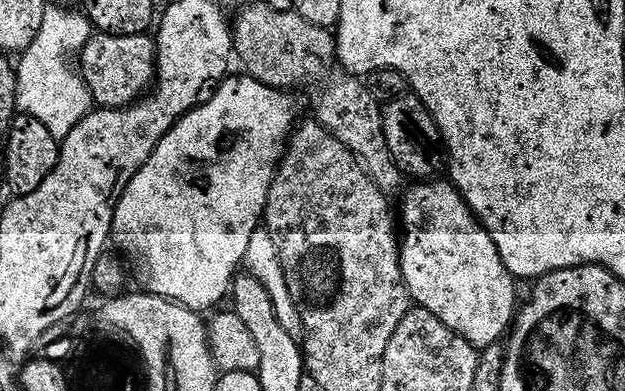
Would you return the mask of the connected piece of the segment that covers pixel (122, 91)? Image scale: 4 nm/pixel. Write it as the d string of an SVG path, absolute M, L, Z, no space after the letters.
M99 31L78 50L77 72L96 106L104 109L126 109L140 100L142 89L155 77L157 47L154 40L149 38L148 34L113 34Z

